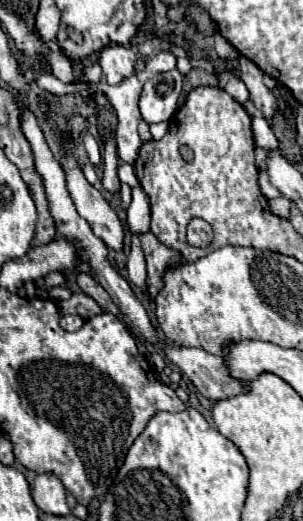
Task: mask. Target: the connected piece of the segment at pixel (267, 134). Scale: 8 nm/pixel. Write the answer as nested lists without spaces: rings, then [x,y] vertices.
[[[259,117],[252,118],[252,131],[257,147],[261,147],[267,150],[277,150],[278,141],[277,137],[273,135],[269,123],[265,119],[259,119]]]

